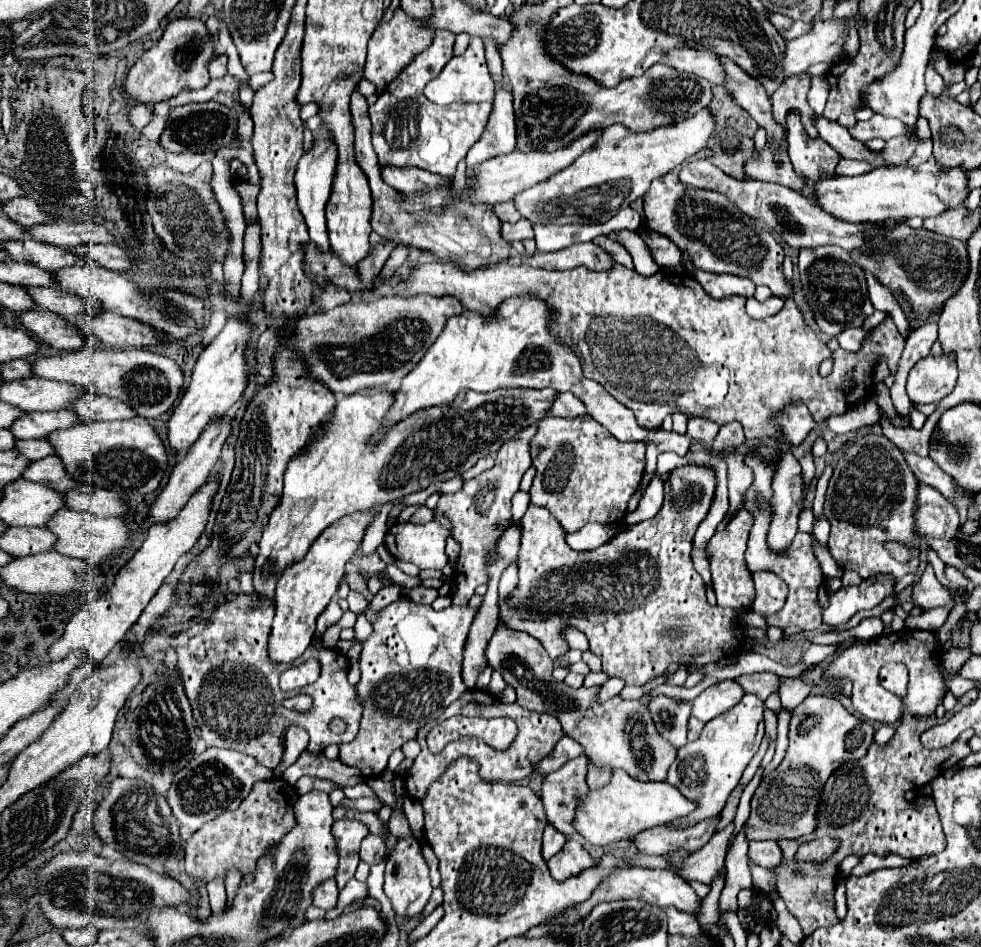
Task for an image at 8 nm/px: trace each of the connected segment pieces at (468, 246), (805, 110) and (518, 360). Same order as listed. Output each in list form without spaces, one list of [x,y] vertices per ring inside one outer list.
[[[358,91],[352,93],[350,111],[352,111],[354,127],[356,127],[356,161],[370,181],[372,199],[374,199],[374,211],[372,211],[370,225],[380,237],[432,251],[432,255],[438,261],[454,261],[460,267],[468,267],[468,269],[492,265],[496,261],[510,257],[510,253],[508,253],[510,243],[500,239],[500,220],[494,215],[492,205],[452,201],[442,207],[440,211],[404,213],[400,207],[402,205],[400,193],[394,187],[390,187],[388,183],[384,183],[384,179],[382,179],[382,167],[372,149],[372,123],[368,119],[368,103]]]
[[[800,73],[800,75],[790,75],[784,83],[784,87],[780,87],[780,91],[776,91],[776,95],[772,95],[772,107],[774,107],[774,115],[778,123],[784,123],[786,113],[790,109],[798,109],[802,115],[802,123],[804,129],[808,131],[808,135],[816,137],[816,113],[812,111],[812,107],[808,105],[808,91],[810,91],[810,75],[808,73]]]
[[[520,295],[502,301],[494,317],[484,317],[476,311],[464,311],[456,317],[450,317],[444,325],[444,331],[426,351],[422,361],[404,377],[392,411],[388,411],[384,419],[384,429],[418,411],[420,407],[448,405],[462,389],[494,391],[500,387],[552,387],[556,391],[572,391],[586,405],[586,411],[596,421],[600,421],[616,439],[648,439],[646,473],[655,471],[656,457],[664,451],[672,451],[684,457],[690,449],[686,435],[664,429],[658,433],[648,433],[646,429],[638,427],[632,411],[626,405],[616,401],[604,387],[600,387],[600,383],[584,377],[576,351],[552,333],[554,319],[554,307],[536,295]]]

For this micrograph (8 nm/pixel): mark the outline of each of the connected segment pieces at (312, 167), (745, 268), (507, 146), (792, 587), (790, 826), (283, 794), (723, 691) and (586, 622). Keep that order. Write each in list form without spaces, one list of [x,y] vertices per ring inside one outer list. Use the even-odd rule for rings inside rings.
[[[324,127],[316,135],[314,149],[304,155],[298,163],[296,169],[296,191],[298,191],[298,207],[306,219],[310,241],[316,245],[320,253],[332,253],[330,241],[328,241],[328,227],[326,227],[326,217],[324,217],[324,207],[328,201],[328,195],[332,191],[332,175],[336,171],[336,147],[328,143],[328,135],[324,135]]]
[[[668,173],[660,179],[654,179],[644,195],[644,219],[652,231],[658,231],[686,251],[696,269],[748,277],[756,285],[770,287],[778,297],[792,295],[792,289],[782,273],[782,245],[772,237],[772,233],[758,225],[760,221],[744,215],[734,203],[728,203],[724,195],[694,187],[688,191],[676,173]]]
[[[508,85],[496,87],[496,97],[494,97],[494,113],[484,129],[484,135],[480,137],[478,143],[468,151],[466,165],[468,165],[468,183],[474,185],[474,167],[494,159],[498,155],[506,155],[516,151],[516,117],[514,117],[514,107],[512,107],[512,93]]]
[[[746,459],[746,465],[750,465],[754,469],[754,483],[750,487],[750,491],[746,493],[746,501],[744,501],[744,507],[748,511],[752,511],[754,515],[754,527],[752,527],[752,535],[750,535],[750,541],[748,541],[748,551],[746,551],[746,563],[750,567],[750,571],[772,571],[776,573],[780,579],[786,581],[788,585],[788,599],[786,599],[786,605],[782,607],[782,611],[778,611],[776,615],[770,615],[766,617],[768,625],[778,625],[778,627],[790,627],[790,625],[796,625],[800,627],[802,631],[814,631],[820,627],[822,623],[822,611],[824,607],[828,607],[828,595],[826,595],[826,585],[824,585],[824,575],[822,575],[822,569],[820,569],[820,563],[814,555],[814,549],[812,549],[812,537],[808,535],[796,535],[796,539],[792,541],[792,547],[784,553],[784,555],[774,555],[768,545],[766,545],[766,531],[768,531],[768,525],[770,525],[770,507],[768,507],[768,499],[770,499],[770,477],[772,477],[772,471],[762,463],[762,459]],[[756,495],[762,495],[764,497],[764,503],[758,507],[756,503]]]
[[[808,695],[790,719],[790,747],[776,771],[766,775],[752,797],[752,813],[746,821],[748,839],[798,839],[810,835],[816,825],[816,813],[822,789],[830,775],[850,759],[866,755],[874,741],[874,727],[854,717],[830,695]]]
[[[282,777],[270,781],[256,781],[250,795],[234,811],[224,811],[210,823],[204,823],[186,843],[186,873],[204,883],[212,879],[226,879],[230,869],[238,869],[244,877],[254,873],[258,859],[270,855],[270,851],[280,843],[280,839],[296,827],[294,803],[298,793],[292,785],[284,783]]]
[[[720,681],[708,689],[704,689],[694,701],[692,701],[692,717],[696,717],[702,723],[708,723],[710,719],[718,717],[720,713],[732,709],[740,699],[744,691],[734,681]]]
[[[684,465],[684,467],[676,467],[676,469],[670,473],[670,477],[666,479],[666,483],[664,483],[664,493],[666,493],[664,505],[662,505],[662,509],[656,513],[654,519],[642,521],[642,523],[636,523],[636,525],[630,525],[626,531],[622,531],[620,535],[616,535],[614,539],[610,539],[606,545],[602,545],[602,547],[598,547],[598,549],[594,549],[594,551],[574,551],[574,549],[570,549],[568,543],[566,543],[566,539],[564,539],[564,529],[562,529],[562,525],[558,523],[558,519],[556,519],[546,507],[538,507],[538,505],[532,505],[532,503],[530,503],[526,515],[518,521],[518,525],[520,525],[520,529],[522,529],[522,545],[520,545],[520,553],[518,553],[518,557],[520,557],[520,561],[518,561],[518,569],[520,569],[520,587],[518,587],[518,593],[512,597],[512,601],[500,601],[500,619],[502,619],[508,627],[512,627],[512,629],[528,631],[532,637],[536,637],[536,639],[544,645],[544,649],[548,651],[548,655],[550,655],[554,661],[556,661],[556,657],[560,657],[560,655],[566,653],[566,643],[562,641],[562,635],[560,635],[562,627],[574,625],[574,627],[578,627],[578,629],[588,637],[588,641],[590,641],[590,651],[592,651],[594,655],[600,657],[600,661],[602,661],[602,671],[604,671],[606,675],[616,675],[616,677],[624,679],[626,685],[638,685],[638,687],[646,685],[646,683],[648,683],[650,679],[654,679],[654,677],[664,675],[670,663],[694,665],[694,661],[696,661],[698,657],[702,657],[702,667],[704,667],[704,665],[708,665],[708,663],[720,661],[722,657],[734,655],[734,653],[740,649],[742,641],[744,641],[744,629],[742,629],[742,625],[740,625],[740,615],[742,615],[744,611],[742,611],[742,609],[732,609],[732,607],[710,605],[710,603],[706,601],[704,581],[702,581],[702,577],[696,573],[696,569],[692,567],[692,557],[690,557],[690,551],[692,551],[692,537],[694,537],[694,533],[696,533],[696,527],[698,527],[700,521],[708,515],[710,505],[712,505],[712,501],[714,501],[714,493],[716,493],[716,471],[710,469],[710,467],[702,467],[702,465]],[[620,563],[632,563],[632,565],[628,565],[628,575],[608,575],[608,567],[620,567]],[[668,625],[678,625],[678,629],[682,631],[682,635],[680,635],[678,639],[674,639],[674,641],[670,641],[670,639],[660,639],[662,631],[666,631]]]

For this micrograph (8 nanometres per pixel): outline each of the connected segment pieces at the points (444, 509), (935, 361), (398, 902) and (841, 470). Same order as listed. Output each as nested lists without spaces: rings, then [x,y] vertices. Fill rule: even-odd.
[[[536,423],[518,431],[518,435],[496,451],[496,463],[492,469],[476,475],[466,481],[458,493],[442,495],[436,511],[442,513],[452,525],[452,537],[462,545],[458,563],[456,563],[456,591],[452,593],[452,605],[468,605],[474,589],[488,581],[484,563],[488,551],[494,547],[496,539],[502,533],[502,527],[510,523],[510,499],[518,491],[524,471],[530,467],[530,439],[536,433]],[[500,525],[500,529],[496,529]],[[460,579],[460,581],[458,581]]]
[[[950,353],[940,357],[924,357],[916,367],[912,367],[906,383],[910,401],[914,403],[934,403],[946,397],[956,385],[956,359]]]
[[[402,837],[402,839],[398,839],[394,851],[388,855],[384,893],[388,895],[394,913],[404,915],[404,917],[414,917],[414,915],[422,913],[424,905],[428,903],[430,893],[432,893],[428,865],[426,865],[426,859],[422,855],[422,845],[414,837]]]
[[[860,435],[854,443],[848,445],[846,453],[838,459],[834,467],[834,475],[828,485],[824,515],[830,521],[830,541],[828,549],[834,561],[844,571],[856,571],[862,579],[874,573],[892,573],[894,577],[904,577],[906,573],[914,573],[920,565],[920,535],[916,531],[916,499],[918,499],[918,479],[908,467],[902,451],[884,435]],[[888,541],[900,541],[910,549],[910,561],[900,563],[896,561],[890,551],[886,549]]]

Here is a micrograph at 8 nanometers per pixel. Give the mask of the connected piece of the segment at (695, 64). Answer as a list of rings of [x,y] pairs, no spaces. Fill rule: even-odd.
[[[684,47],[668,55],[668,65],[676,67],[678,71],[688,71],[696,77],[704,77],[714,85],[724,85],[726,81],[726,71],[720,61],[720,55],[712,51],[696,51],[696,49]]]

